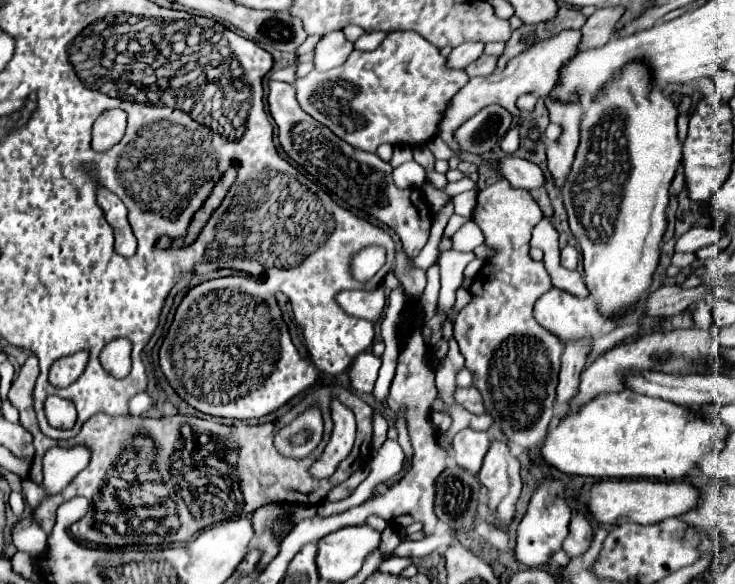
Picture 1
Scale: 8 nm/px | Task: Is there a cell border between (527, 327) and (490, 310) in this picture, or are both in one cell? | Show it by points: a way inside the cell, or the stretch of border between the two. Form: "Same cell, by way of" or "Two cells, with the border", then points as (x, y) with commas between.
Same cell, by way of (508, 322)

